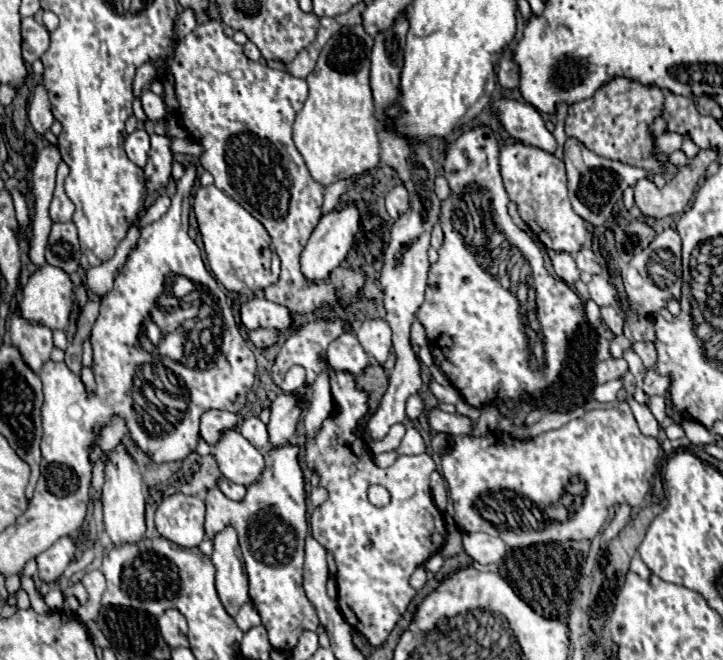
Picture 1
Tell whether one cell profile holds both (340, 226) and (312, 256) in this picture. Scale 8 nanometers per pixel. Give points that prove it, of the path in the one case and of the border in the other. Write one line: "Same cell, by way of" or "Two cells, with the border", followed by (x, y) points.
Same cell, by way of (328, 244)

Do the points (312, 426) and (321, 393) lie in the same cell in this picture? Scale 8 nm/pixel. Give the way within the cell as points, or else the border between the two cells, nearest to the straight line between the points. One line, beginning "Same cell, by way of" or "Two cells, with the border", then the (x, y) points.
Same cell, by way of (318, 410)

